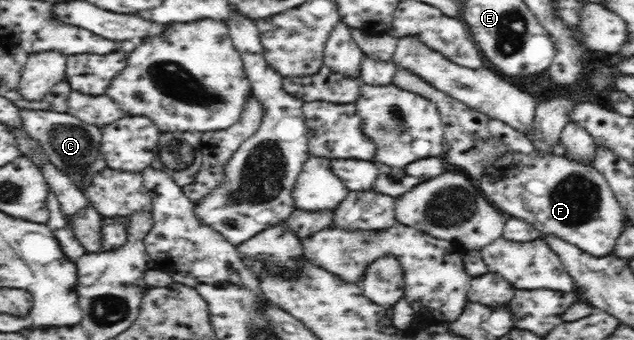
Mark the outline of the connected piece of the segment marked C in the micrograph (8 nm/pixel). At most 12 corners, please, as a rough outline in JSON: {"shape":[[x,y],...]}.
{"shape":[[19,108],[23,130],[82,192],[108,167],[98,126]]}

